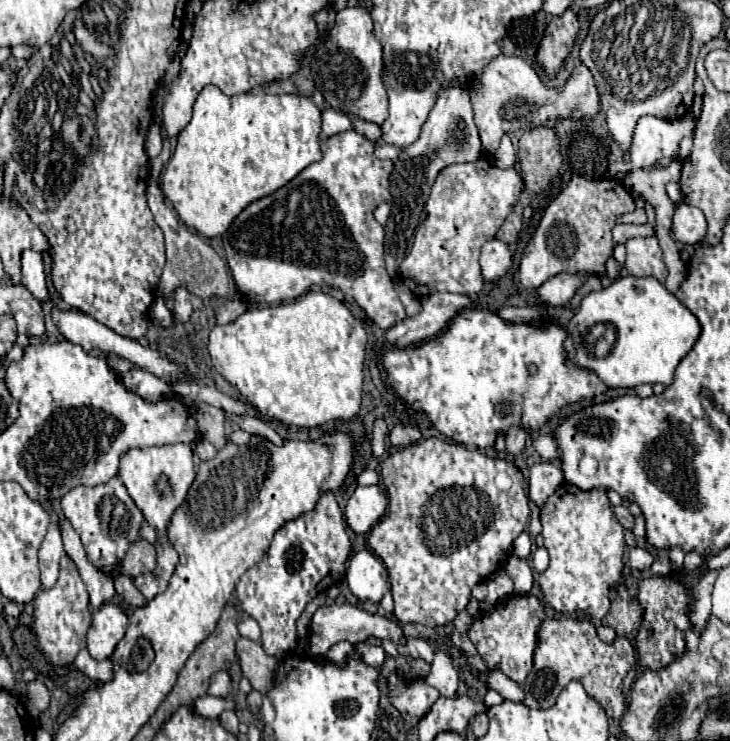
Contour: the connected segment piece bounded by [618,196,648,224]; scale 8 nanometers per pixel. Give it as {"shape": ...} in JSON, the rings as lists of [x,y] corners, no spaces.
{"shape":[[[640,196],[636,198],[636,210],[630,212],[630,214],[624,214],[618,222],[632,222],[632,224],[646,224],[648,222],[648,218],[644,214],[644,204],[642,204]]]}

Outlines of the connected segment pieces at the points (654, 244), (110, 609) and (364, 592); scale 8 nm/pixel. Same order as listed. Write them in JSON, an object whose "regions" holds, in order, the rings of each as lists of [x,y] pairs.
{"regions":[[[[632,238],[626,242],[626,270],[632,276],[644,278],[652,276],[664,284],[666,280],[666,266],[662,260],[662,250],[658,238]]],[[[106,602],[92,614],[88,628],[88,650],[96,660],[106,660],[114,652],[116,644],[124,638],[128,628],[128,616],[116,602]]],[[[366,548],[360,552],[354,552],[350,560],[350,568],[346,572],[346,580],[348,580],[350,592],[362,602],[378,604],[382,596],[390,590],[386,566],[378,556],[374,556]]]]}

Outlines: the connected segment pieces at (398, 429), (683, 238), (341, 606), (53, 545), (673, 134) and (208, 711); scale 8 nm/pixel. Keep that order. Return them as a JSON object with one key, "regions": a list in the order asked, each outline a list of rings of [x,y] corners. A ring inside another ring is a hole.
{"regions":[[[[394,426],[388,438],[390,438],[392,446],[400,448],[400,446],[410,446],[410,444],[418,442],[422,436],[420,436],[420,432],[418,432],[416,428],[412,428],[412,426]]],[[[680,204],[680,208],[674,212],[674,224],[672,224],[672,234],[680,244],[698,244],[706,238],[706,216],[688,204]]],[[[334,602],[334,604],[324,604],[320,606],[314,616],[312,616],[312,636],[310,636],[310,652],[314,658],[324,658],[326,660],[326,650],[330,646],[334,646],[340,640],[350,640],[354,642],[362,642],[366,638],[380,638],[386,640],[390,638],[394,644],[404,644],[406,636],[402,634],[402,628],[398,626],[398,622],[378,616],[378,614],[370,614],[364,608],[352,606],[348,602]]],[[[50,524],[48,534],[40,546],[38,558],[40,558],[40,574],[42,574],[42,586],[52,588],[58,580],[58,564],[60,558],[64,556],[64,546],[60,538],[60,528],[58,524]]],[[[654,116],[640,118],[630,146],[630,166],[652,168],[660,158],[670,158],[682,164],[680,140],[692,136],[694,126],[696,118],[680,118],[678,122],[668,122]]],[[[206,694],[206,696],[196,698],[194,706],[196,706],[196,712],[204,718],[218,718],[226,710],[226,700]]]]}

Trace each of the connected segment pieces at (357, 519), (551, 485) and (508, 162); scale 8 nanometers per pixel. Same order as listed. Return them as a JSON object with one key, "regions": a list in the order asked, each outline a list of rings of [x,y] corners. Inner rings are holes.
{"regions":[[[[358,486],[350,496],[344,518],[352,532],[366,534],[384,514],[388,508],[388,498],[382,486]]],[[[540,462],[530,468],[530,478],[528,478],[528,498],[536,504],[542,506],[546,498],[564,482],[562,470],[556,462]]],[[[504,134],[502,142],[500,142],[500,148],[498,148],[498,150],[494,152],[494,156],[492,156],[492,162],[494,162],[496,166],[502,166],[502,168],[516,164],[516,150],[514,150],[512,140],[510,140],[508,134]]]]}

